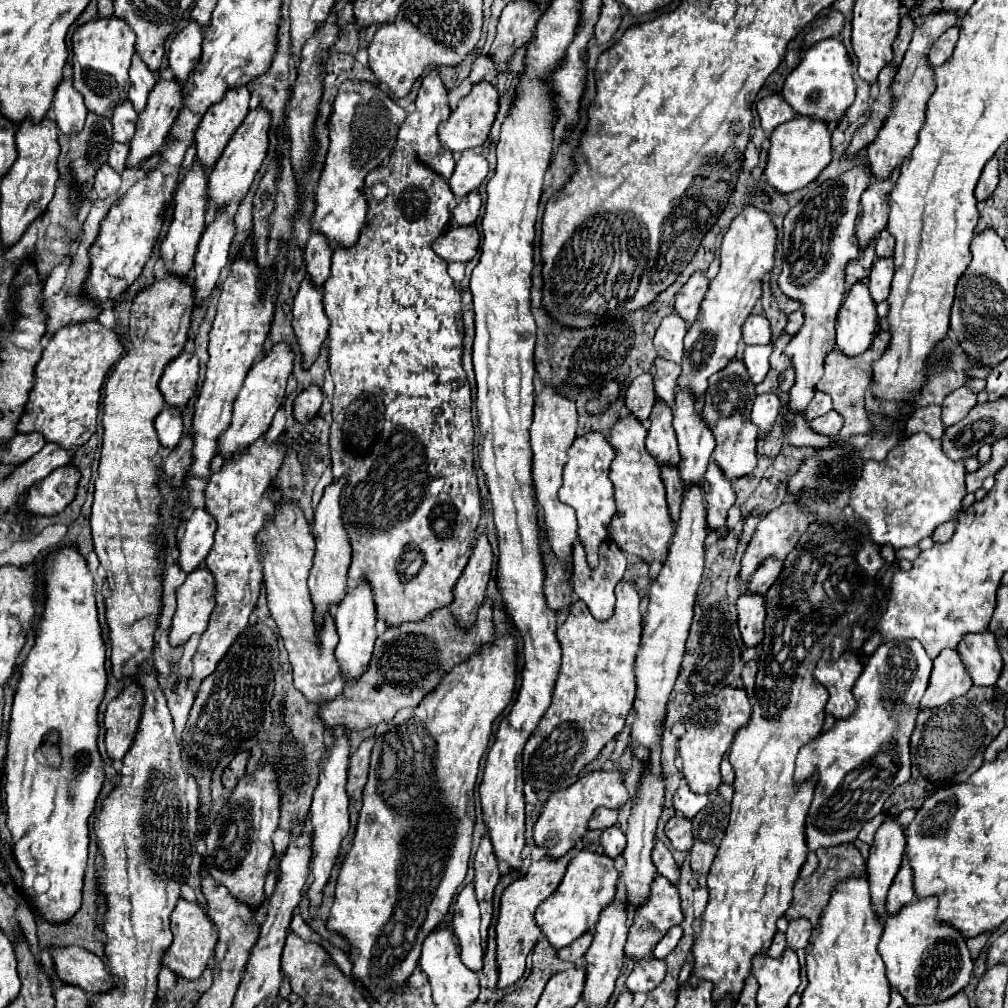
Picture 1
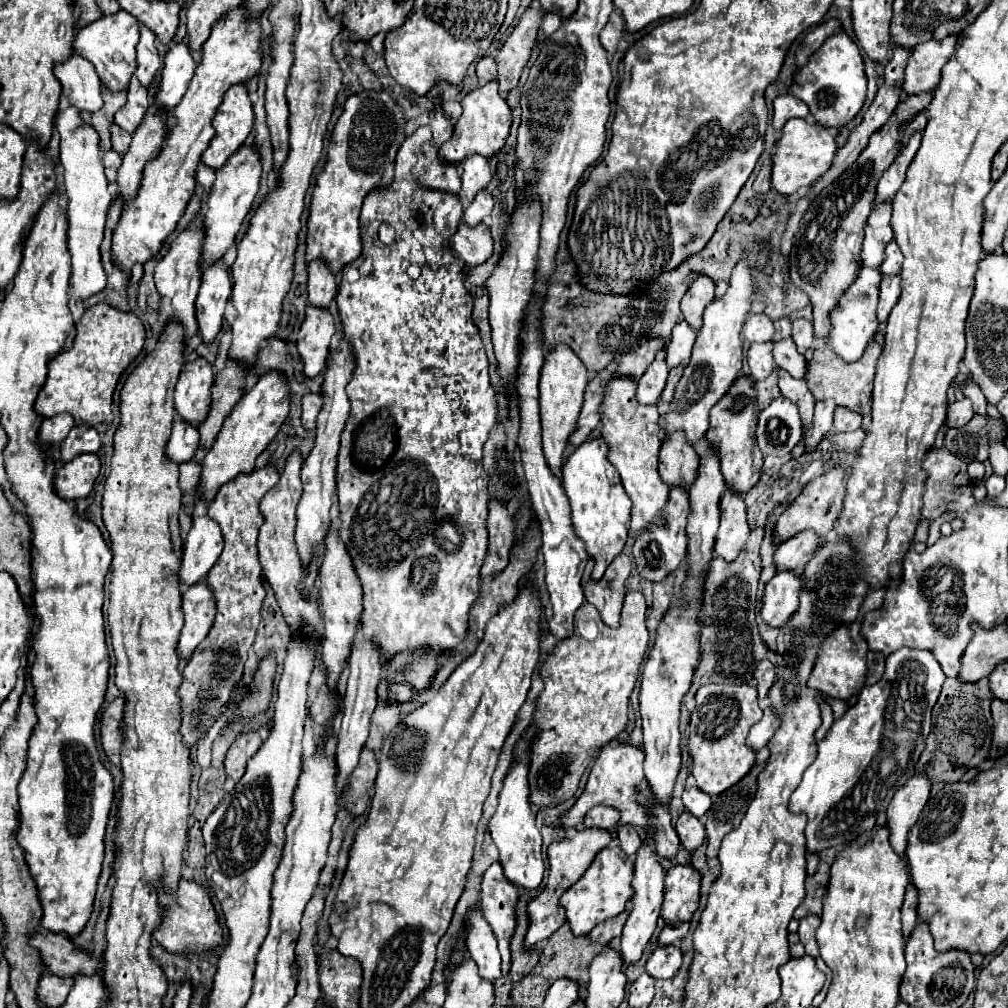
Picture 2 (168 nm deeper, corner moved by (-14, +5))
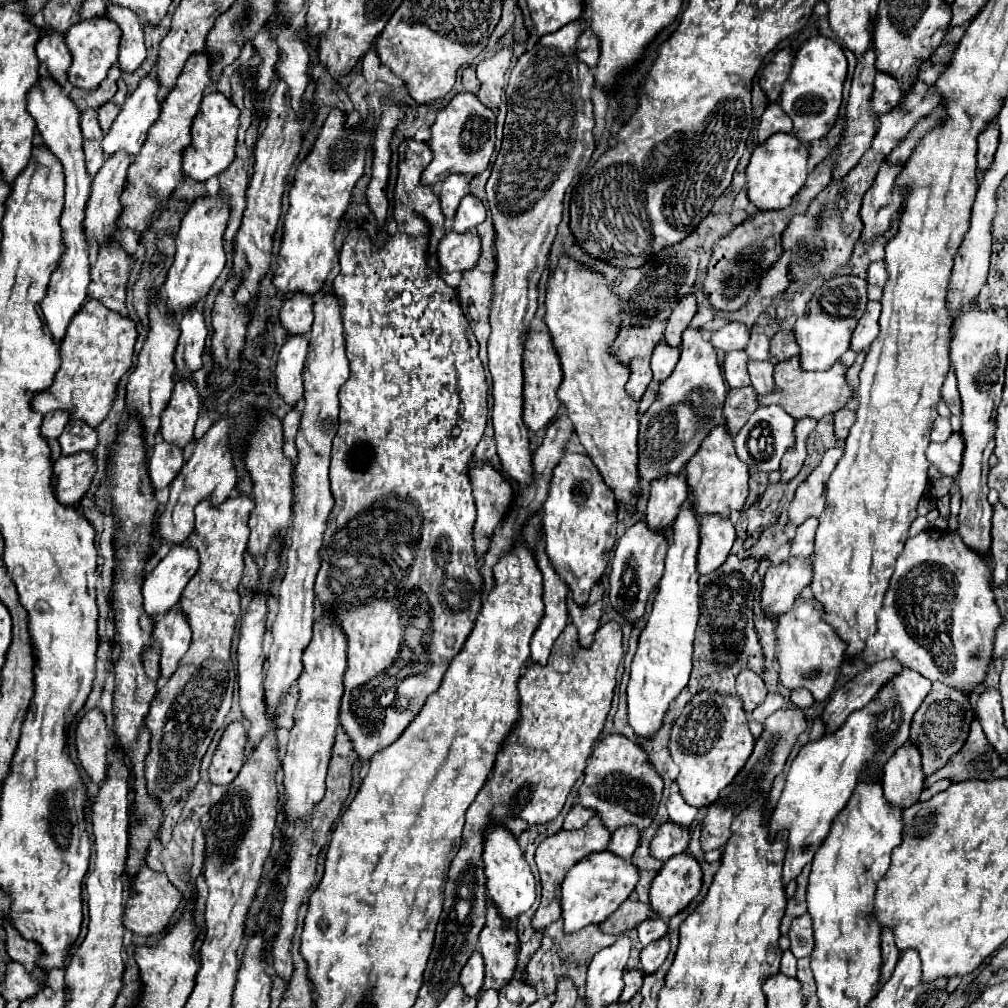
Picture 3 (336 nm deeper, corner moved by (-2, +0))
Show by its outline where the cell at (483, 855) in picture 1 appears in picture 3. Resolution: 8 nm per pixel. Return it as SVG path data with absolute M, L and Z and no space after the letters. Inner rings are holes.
M490 905L486 913L486 925L480 933L478 951L486 965L486 977L482 991L502 989L514 975L518 963L518 937L514 927L502 925L502 917Z

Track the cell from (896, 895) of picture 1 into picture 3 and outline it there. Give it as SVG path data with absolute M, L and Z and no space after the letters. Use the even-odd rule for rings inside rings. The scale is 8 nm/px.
M882 929L880 941L882 941L882 967L880 967L880 987L882 987L890 979L900 953L898 953L898 949L894 945L894 935L888 929L886 931Z

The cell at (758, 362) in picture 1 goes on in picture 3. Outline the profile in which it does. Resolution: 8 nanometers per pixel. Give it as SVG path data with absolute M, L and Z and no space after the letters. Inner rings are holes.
M730 351L730 353L726 353L722 371L724 371L726 383L732 389L750 385L750 375L748 375L748 369L746 369L746 361L748 361L748 355L744 351Z

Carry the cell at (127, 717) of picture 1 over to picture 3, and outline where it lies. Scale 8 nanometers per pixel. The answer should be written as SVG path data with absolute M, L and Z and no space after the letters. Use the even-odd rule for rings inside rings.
M100 709L88 711L76 725L76 749L78 761L94 783L102 783L106 777L108 755L108 725Z

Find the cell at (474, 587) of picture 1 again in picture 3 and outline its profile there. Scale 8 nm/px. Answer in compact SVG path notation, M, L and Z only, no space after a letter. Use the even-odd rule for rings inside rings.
M474 461L468 475L478 509L478 519L474 525L474 547L478 559L482 559L488 551L494 527L502 521L508 505L512 503L512 487L508 479L488 461Z

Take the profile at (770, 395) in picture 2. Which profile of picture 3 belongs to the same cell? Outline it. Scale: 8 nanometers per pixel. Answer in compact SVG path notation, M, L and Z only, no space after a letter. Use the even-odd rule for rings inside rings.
M752 387L744 389L730 389L724 403L724 419L726 419L726 431L730 435L736 435L742 425L750 419L750 415L758 409L756 391Z

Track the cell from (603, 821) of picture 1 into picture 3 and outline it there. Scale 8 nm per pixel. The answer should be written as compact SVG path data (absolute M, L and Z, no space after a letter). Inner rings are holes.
M576 803L570 813L564 817L564 829L580 829L588 823L590 817L594 817L596 811L594 809L586 809L580 803Z

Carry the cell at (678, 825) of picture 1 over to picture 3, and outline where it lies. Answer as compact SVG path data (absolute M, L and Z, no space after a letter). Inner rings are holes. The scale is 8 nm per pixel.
M672 821L658 827L656 835L650 841L652 857L666 861L678 853L684 853L690 843L690 831L682 825L674 825Z

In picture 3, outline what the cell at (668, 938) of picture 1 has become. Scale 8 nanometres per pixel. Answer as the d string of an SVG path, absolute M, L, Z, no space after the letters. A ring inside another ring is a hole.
M648 919L646 923L640 923L638 927L638 939L642 945L648 945L660 937L664 937L668 931L668 927L664 925L662 919Z

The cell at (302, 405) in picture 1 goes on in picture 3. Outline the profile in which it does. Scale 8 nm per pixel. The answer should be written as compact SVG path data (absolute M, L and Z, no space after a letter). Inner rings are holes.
M296 409L288 411L288 415L282 419L282 427L284 427L284 453L294 459L296 457L296 447L294 447L294 437L296 431L300 427L300 413Z

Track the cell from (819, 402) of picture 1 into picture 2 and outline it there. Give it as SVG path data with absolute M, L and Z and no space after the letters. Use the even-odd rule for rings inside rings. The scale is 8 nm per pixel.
M830 400L816 402L814 422L806 430L806 450L808 452L814 450L818 446L818 442L822 440L822 436L832 430L832 414L834 414L834 408L836 408L836 402L830 402Z

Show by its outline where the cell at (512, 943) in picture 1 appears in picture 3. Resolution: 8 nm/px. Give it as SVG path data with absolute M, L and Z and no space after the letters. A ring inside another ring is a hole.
M598 815L594 819L590 819L590 823L586 823L586 827L574 829L574 831L566 831L560 829L556 835L548 835L536 849L536 865L540 871L540 883L542 883L542 899L540 899L540 907L534 913L532 925L536 929L544 929L550 923L560 919L560 883L564 881L566 873L570 871L570 867L580 861L582 857L590 855L592 851L604 851L608 847L610 841L610 831L604 827L602 819L598 819Z

